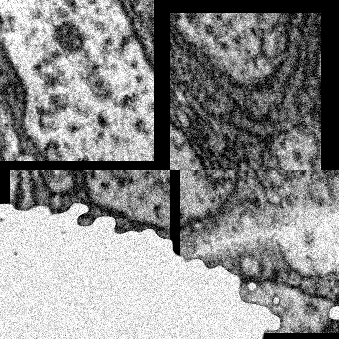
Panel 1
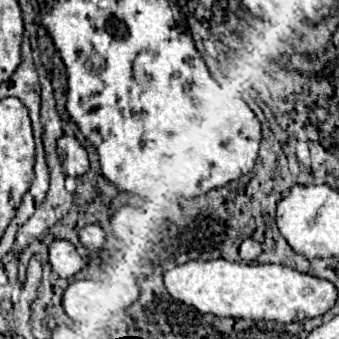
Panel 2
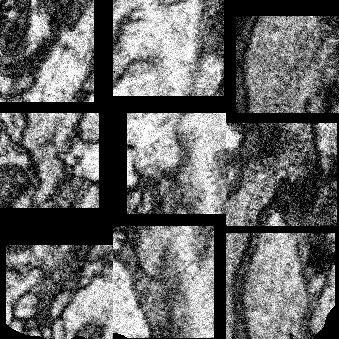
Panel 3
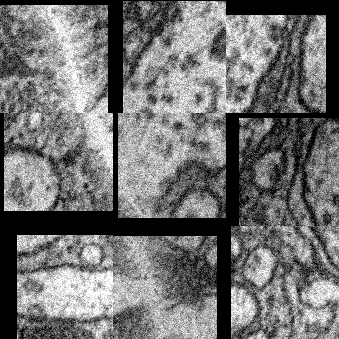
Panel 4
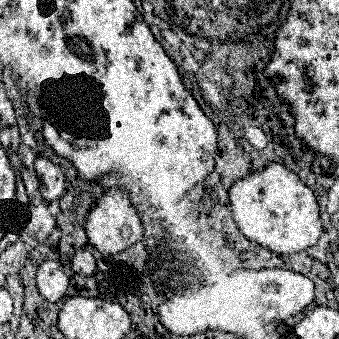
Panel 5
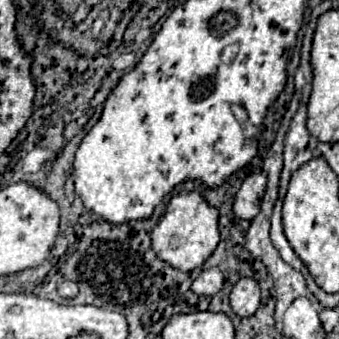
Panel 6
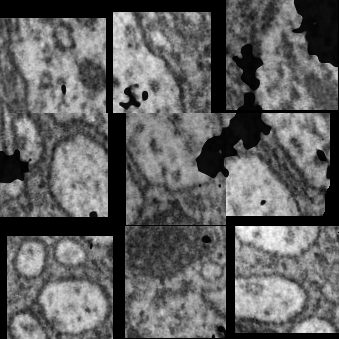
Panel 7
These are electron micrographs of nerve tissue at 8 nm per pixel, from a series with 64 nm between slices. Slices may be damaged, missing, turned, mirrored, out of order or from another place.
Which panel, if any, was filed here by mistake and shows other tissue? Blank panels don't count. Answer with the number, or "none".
3

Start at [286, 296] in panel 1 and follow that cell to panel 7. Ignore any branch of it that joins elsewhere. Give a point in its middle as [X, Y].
[275, 299]

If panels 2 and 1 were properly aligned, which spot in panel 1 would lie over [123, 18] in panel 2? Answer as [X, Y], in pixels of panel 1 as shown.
[79, 31]

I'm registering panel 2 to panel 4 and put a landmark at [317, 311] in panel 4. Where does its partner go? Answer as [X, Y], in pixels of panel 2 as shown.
[3, 295]

